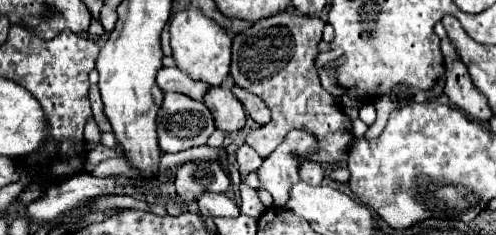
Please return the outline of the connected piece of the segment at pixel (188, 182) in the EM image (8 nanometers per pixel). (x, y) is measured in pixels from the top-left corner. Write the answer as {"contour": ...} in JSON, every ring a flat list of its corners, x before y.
{"contour":[[187,161,179,167,175,177,177,195,185,203,197,201,203,193,225,193,229,185,227,173,217,163,209,161]]}

